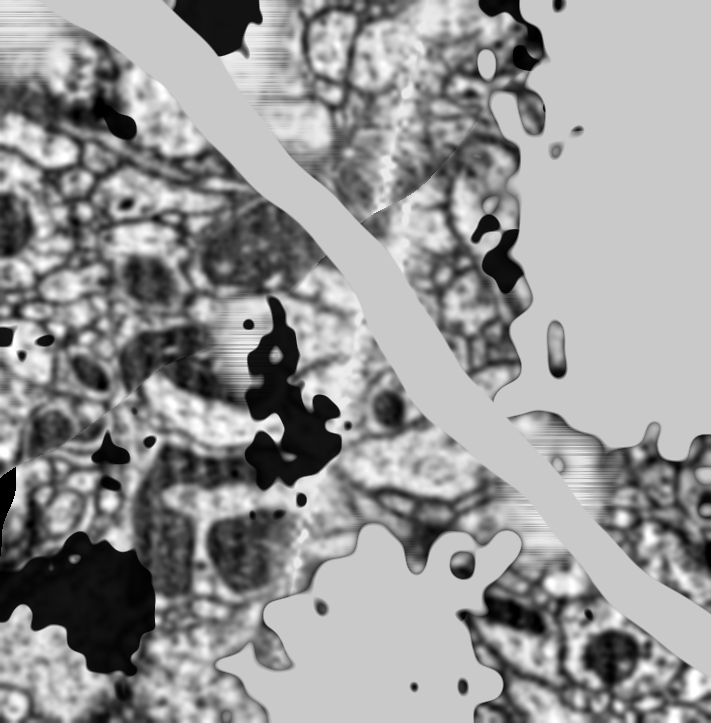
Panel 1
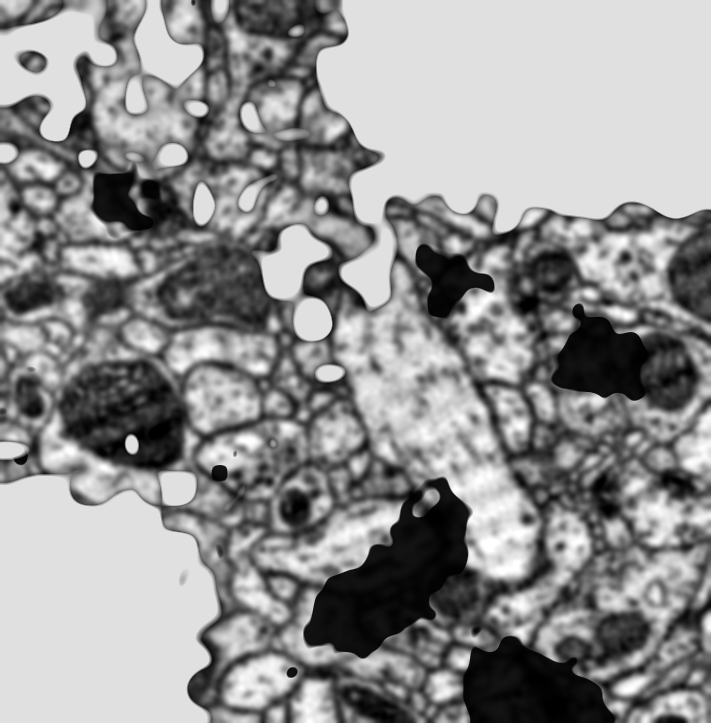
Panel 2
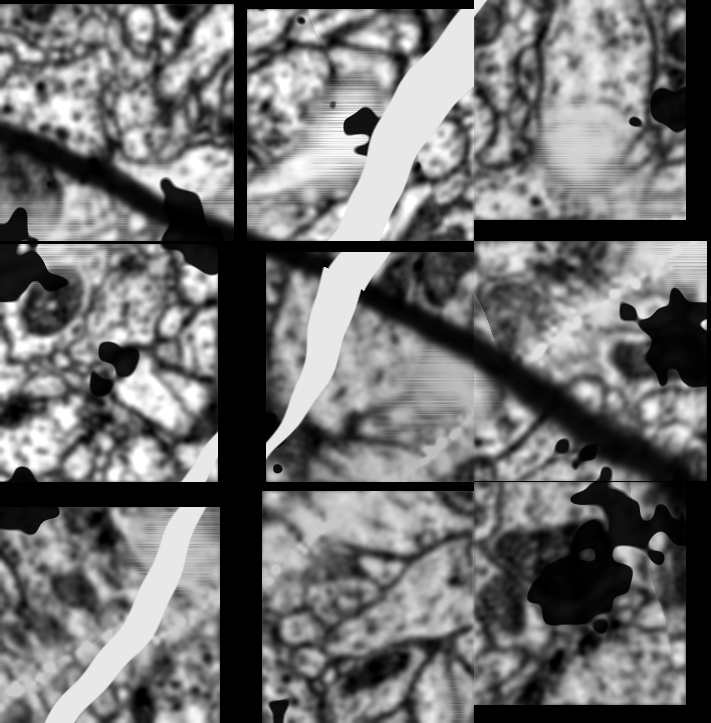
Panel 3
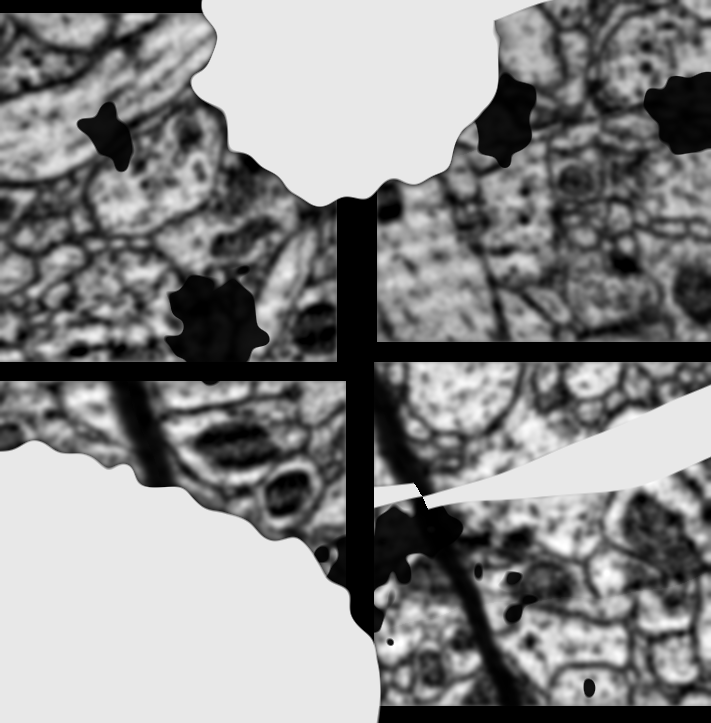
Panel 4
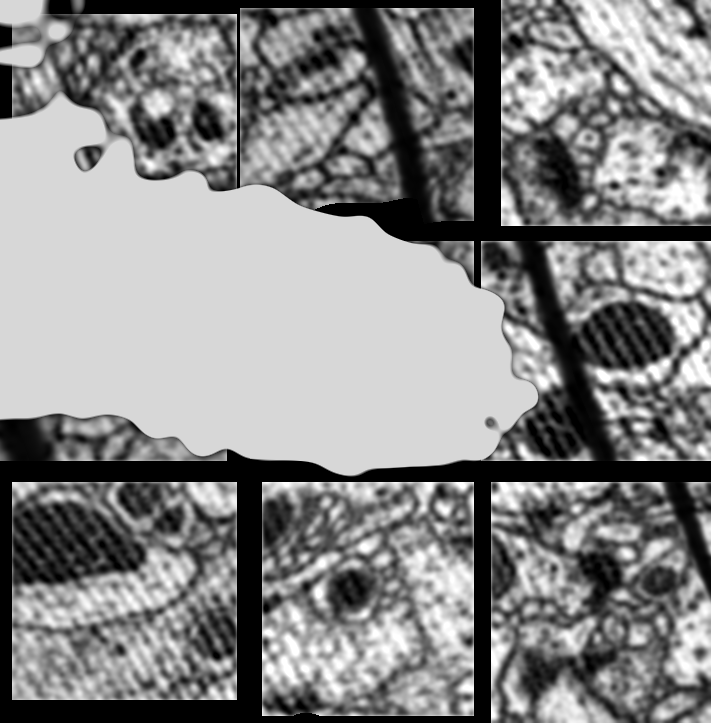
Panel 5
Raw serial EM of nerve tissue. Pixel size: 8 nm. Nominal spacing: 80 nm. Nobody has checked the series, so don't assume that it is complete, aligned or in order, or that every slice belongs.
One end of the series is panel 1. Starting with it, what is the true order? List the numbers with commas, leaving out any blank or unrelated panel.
1, 2, 3, 4, 5

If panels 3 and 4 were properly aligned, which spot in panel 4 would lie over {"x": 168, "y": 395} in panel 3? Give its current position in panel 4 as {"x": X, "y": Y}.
{"x": 179, "y": 46}

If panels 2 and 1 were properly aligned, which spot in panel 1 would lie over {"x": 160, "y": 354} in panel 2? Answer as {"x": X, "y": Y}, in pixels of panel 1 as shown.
{"x": 206, "y": 319}

